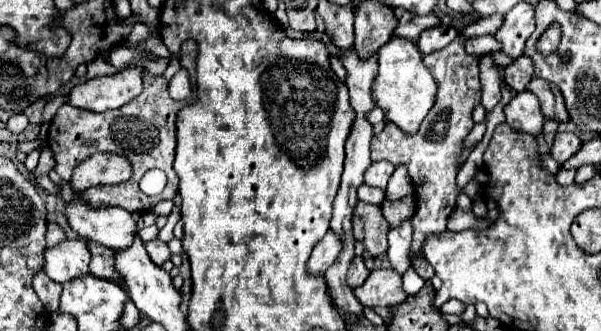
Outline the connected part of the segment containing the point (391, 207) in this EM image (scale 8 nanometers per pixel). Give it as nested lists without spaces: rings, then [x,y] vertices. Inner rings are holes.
[[[407,197],[407,201],[389,201],[389,199],[383,199],[381,201],[381,210],[383,217],[387,219],[387,223],[393,227],[395,223],[401,223],[403,219],[413,215],[415,203],[413,203],[413,197]]]

